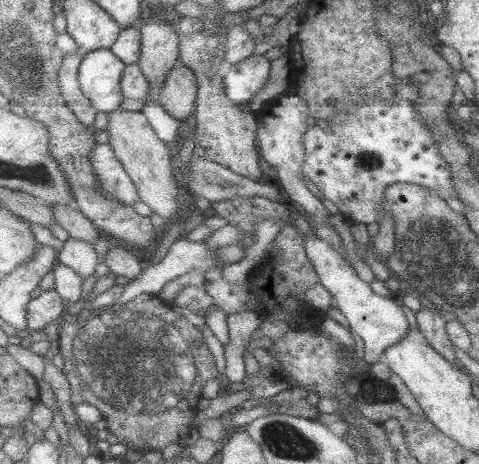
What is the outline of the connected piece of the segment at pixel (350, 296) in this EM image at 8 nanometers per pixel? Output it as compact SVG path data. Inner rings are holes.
M314 233L305 237L308 258L314 263L316 272L320 275L321 284L328 288L330 294L337 300L338 309L349 321L349 327L359 340L360 360L370 365L382 359L383 351L408 333L408 322L396 301L396 296L380 297L370 289L370 285L360 280L354 267L344 260L335 248L326 241L320 240Z

